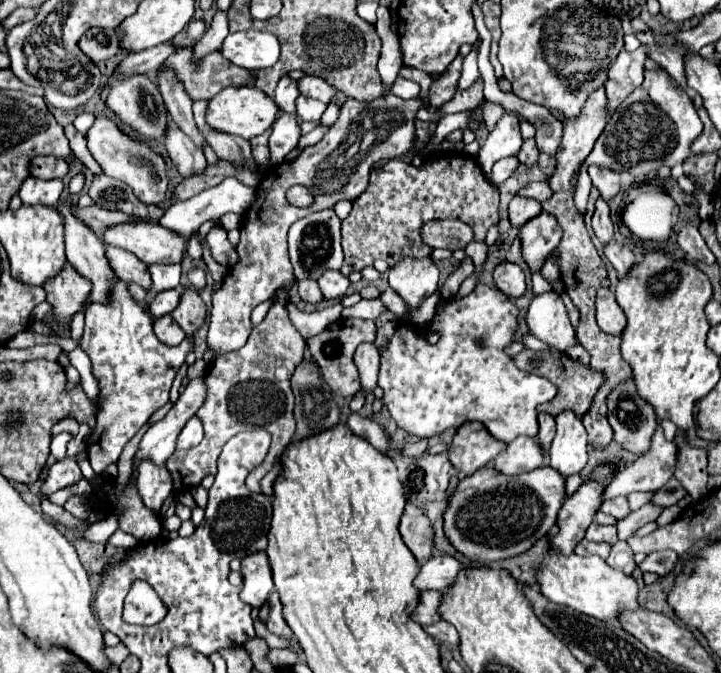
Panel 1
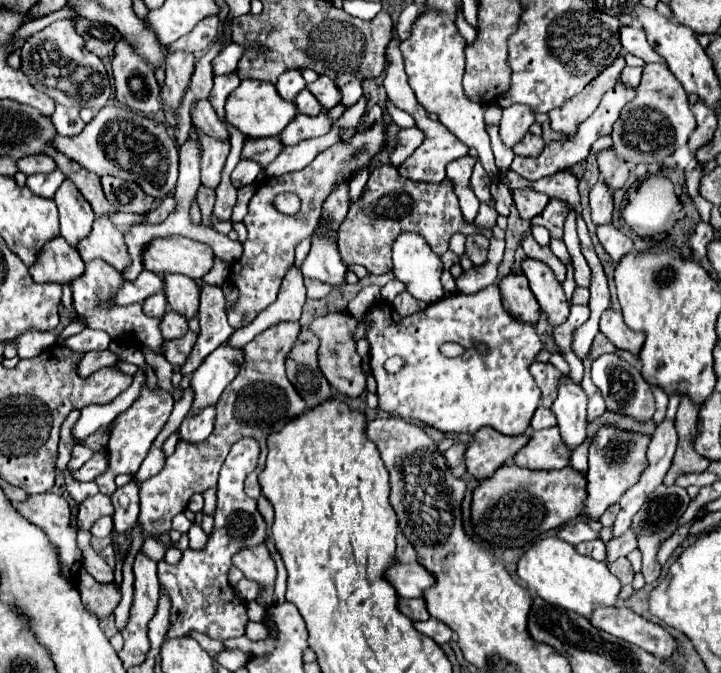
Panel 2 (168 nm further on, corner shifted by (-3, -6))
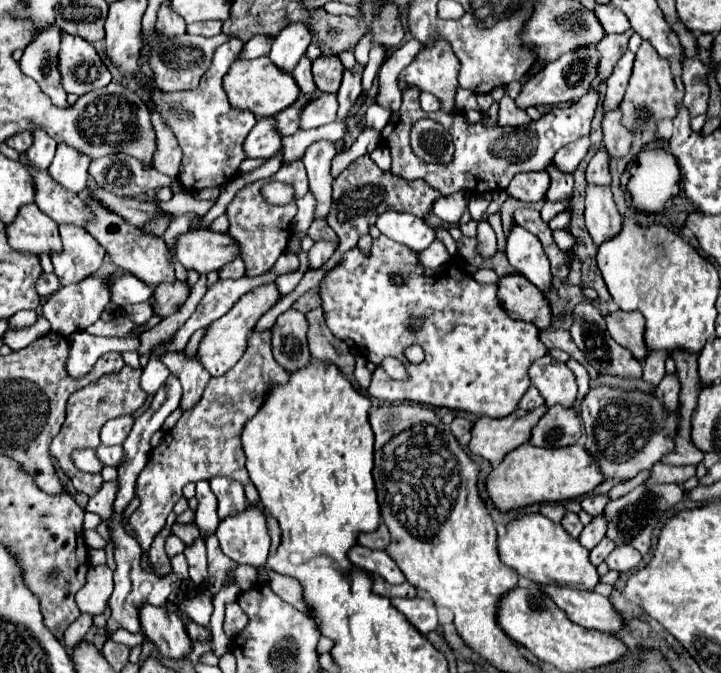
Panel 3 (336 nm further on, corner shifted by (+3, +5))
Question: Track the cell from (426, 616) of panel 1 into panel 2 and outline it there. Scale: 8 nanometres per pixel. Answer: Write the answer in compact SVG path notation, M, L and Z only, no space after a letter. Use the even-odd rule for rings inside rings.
M398 598L398 610L404 612L412 620L428 620L430 618L430 614L426 610L426 602L422 598L412 598L412 600Z

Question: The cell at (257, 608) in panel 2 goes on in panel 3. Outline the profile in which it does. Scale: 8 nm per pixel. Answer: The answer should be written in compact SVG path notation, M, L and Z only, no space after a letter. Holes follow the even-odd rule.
M239 565L234 573L235 583L242 592L250 590L257 582L257 570L250 565Z

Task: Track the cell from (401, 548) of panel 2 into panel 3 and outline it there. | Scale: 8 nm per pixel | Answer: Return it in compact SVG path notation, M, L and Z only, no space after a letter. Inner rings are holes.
M384 523L378 527L378 531L374 531L374 533L362 533L358 537L358 543L364 545L364 547L368 547L368 549L386 549L388 541L390 541L390 533L388 533L388 527Z

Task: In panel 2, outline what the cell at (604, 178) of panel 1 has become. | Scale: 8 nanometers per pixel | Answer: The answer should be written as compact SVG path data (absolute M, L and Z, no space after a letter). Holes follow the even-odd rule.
M606 148L598 154L598 166L600 166L602 180L606 180L606 184L610 184L612 190L622 188L624 182L628 180L630 166L626 160L618 158L612 148Z

